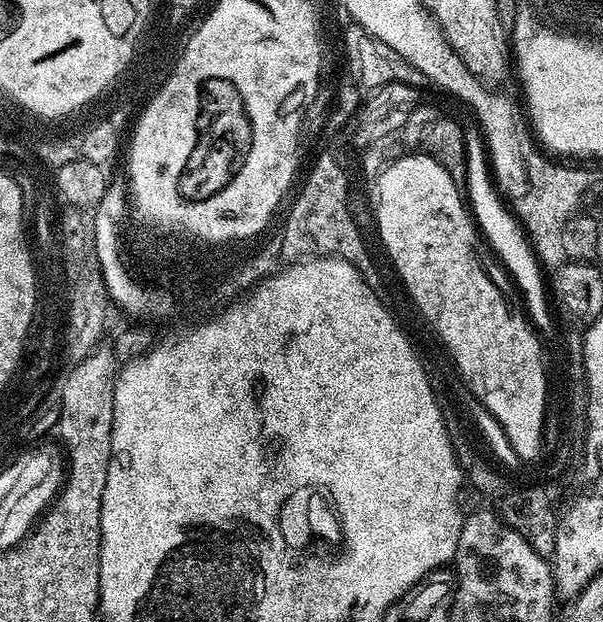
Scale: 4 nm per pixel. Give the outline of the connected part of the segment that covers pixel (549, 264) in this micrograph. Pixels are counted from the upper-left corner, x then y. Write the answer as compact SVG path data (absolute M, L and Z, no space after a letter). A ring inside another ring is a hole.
M527 146L524 150L524 160L528 170L529 188L521 199L521 203L528 206L527 214L525 218L522 218L522 222L541 267L545 271L555 272L567 261L559 234L557 214L563 213L564 207L571 204L572 200L576 198L576 192L584 184L582 173L586 168L582 166L572 168L556 164L538 153L533 146ZM562 200L565 201L565 206L561 204Z

